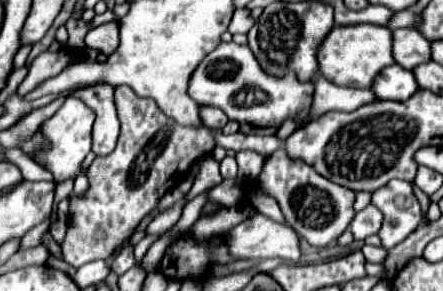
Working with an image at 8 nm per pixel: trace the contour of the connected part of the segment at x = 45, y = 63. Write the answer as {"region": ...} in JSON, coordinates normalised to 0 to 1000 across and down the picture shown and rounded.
{"region":[[[111,172],[93,179],[88,192],[79,192],[79,199],[70,206],[65,247],[61,247],[56,275],[43,289],[38,323],[52,323],[52,330],[56,330],[56,323],[70,316],[79,296],[88,296],[97,275],[106,275],[106,268],[115,268],[115,261],[129,261],[156,213],[160,213],[160,192],[156,192],[151,179],[133,179],[133,186],[111,179]]]}

